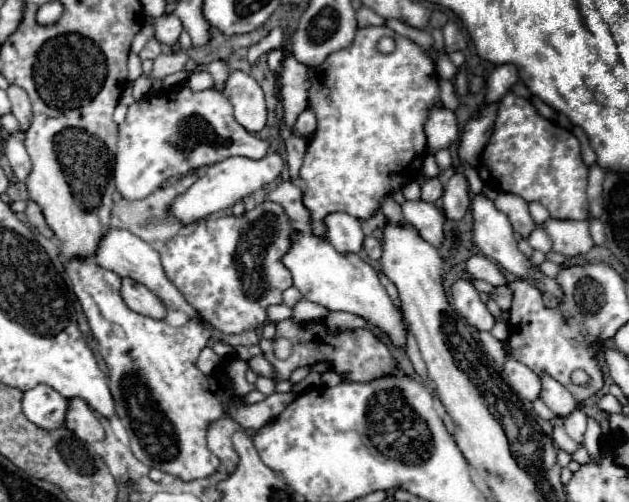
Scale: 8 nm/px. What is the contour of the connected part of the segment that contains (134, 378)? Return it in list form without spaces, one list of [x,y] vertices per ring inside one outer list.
[[[70,258],[66,274],[88,318],[100,354],[110,370],[110,390],[116,398],[116,414],[124,424],[134,456],[150,468],[158,468],[182,480],[208,478],[220,460],[206,446],[206,430],[216,418],[224,418],[226,404],[242,402],[254,390],[246,380],[248,364],[231,359],[223,375],[204,376],[196,368],[200,350],[210,338],[210,328],[190,320],[180,328],[168,326],[130,310],[120,296],[120,276],[86,258]]]

